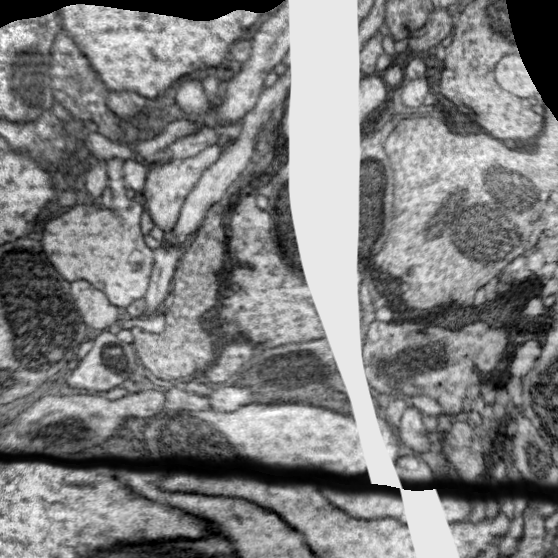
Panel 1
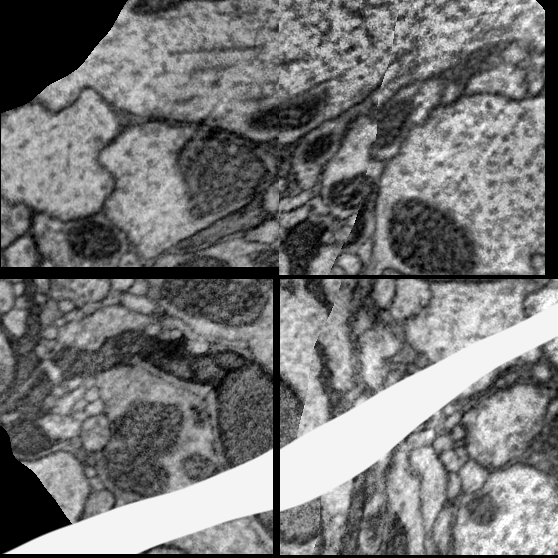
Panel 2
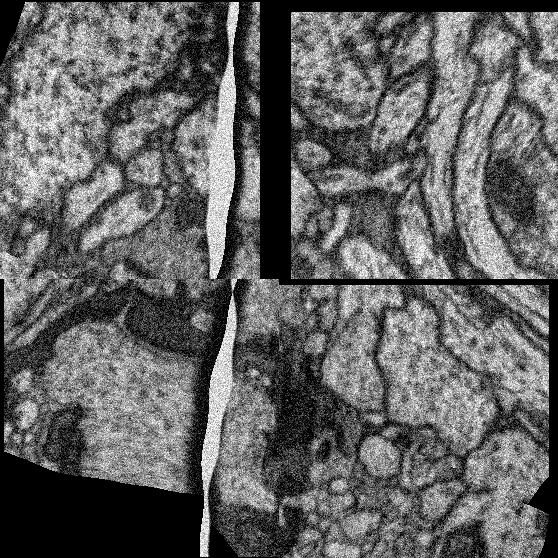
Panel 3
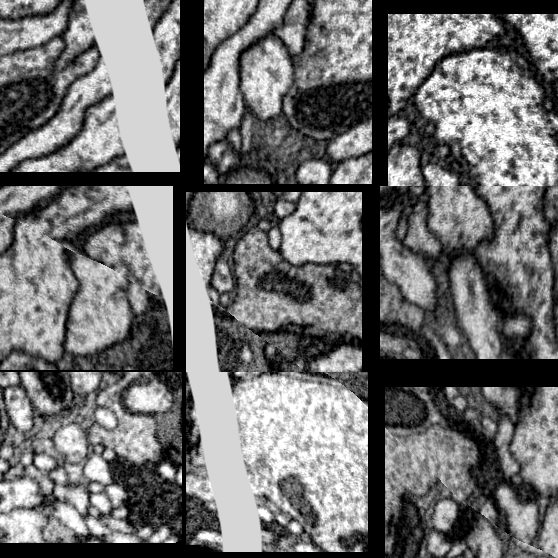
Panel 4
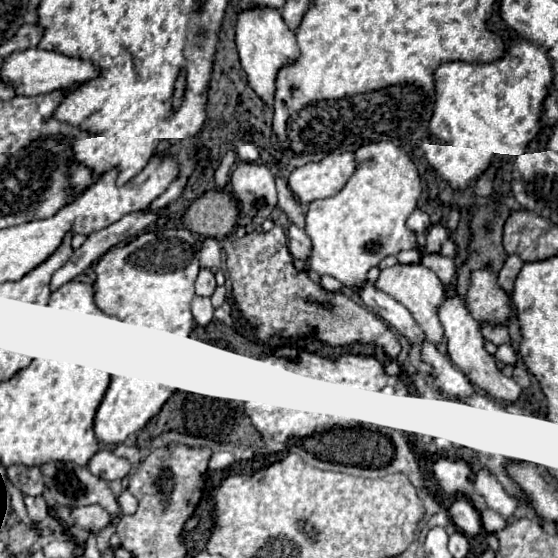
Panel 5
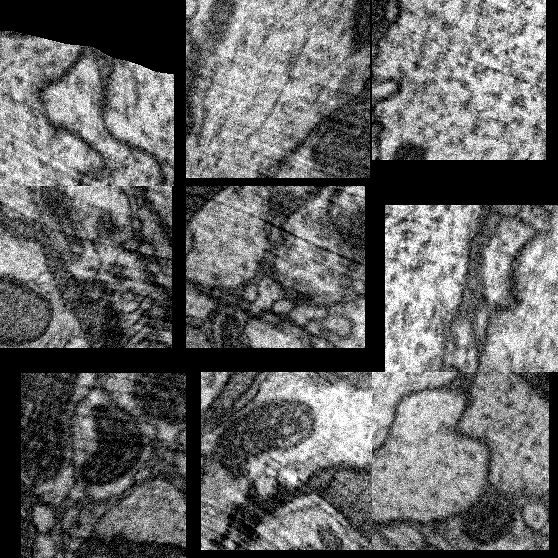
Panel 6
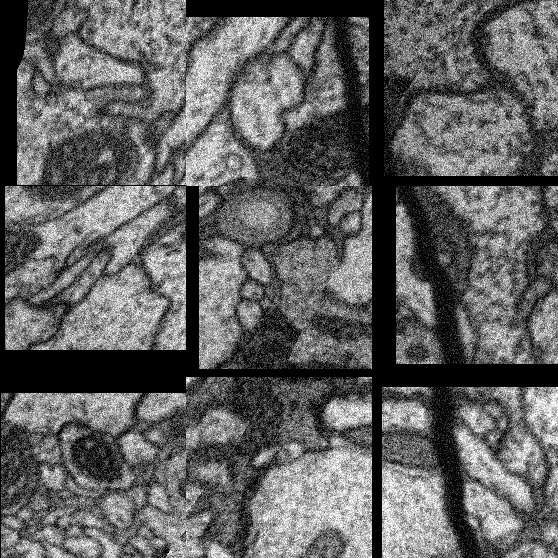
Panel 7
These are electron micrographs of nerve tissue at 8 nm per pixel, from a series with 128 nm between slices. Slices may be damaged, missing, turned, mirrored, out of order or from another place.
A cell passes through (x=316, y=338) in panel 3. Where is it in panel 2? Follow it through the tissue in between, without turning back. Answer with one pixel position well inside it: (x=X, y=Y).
(x=276, y=196)

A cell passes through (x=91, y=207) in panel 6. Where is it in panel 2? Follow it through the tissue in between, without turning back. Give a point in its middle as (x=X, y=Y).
(x=423, y=461)

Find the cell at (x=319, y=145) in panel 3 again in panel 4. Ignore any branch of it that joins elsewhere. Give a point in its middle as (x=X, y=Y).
(x=314, y=176)

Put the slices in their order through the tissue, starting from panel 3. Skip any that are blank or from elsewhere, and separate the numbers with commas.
3, 4, 7, 5, 1, 6, 2

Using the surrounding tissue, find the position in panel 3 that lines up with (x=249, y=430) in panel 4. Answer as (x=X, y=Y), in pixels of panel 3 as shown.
(x=246, y=436)

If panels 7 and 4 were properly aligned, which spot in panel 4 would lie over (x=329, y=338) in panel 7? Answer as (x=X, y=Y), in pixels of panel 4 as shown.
(x=291, y=295)

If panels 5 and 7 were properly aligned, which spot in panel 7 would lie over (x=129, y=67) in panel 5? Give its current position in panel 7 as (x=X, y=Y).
(x=147, y=75)

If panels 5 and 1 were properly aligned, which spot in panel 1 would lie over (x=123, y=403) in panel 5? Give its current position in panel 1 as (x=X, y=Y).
(x=331, y=442)

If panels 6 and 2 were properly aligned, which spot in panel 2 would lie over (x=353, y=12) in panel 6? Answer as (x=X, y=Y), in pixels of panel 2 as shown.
(x=309, y=90)

